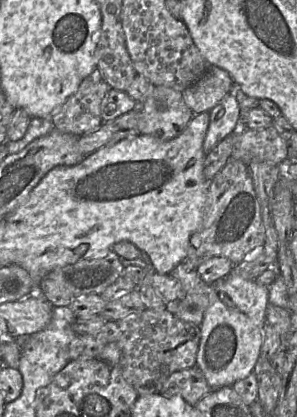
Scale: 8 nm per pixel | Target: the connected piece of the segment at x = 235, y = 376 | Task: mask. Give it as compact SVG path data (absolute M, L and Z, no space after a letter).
M228 275L214 285L216 299L205 311L200 325L196 367L202 371L213 389L219 389L231 387L254 371L264 339L269 289L255 280L235 275Z

